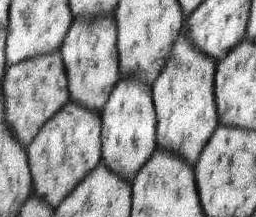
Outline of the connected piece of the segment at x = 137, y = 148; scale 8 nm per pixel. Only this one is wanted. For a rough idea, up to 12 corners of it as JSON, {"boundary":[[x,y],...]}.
{"boundary":[[121,79],[103,109],[103,164],[129,184],[157,152],[153,89]]}

